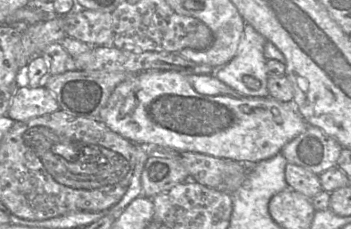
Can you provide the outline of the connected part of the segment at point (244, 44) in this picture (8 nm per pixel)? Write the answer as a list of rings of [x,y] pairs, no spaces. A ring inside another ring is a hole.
[[[245,24],[242,38],[235,57],[226,65],[220,67],[214,76],[221,82],[245,97],[268,97],[267,59],[264,56],[264,46],[267,40],[250,24]],[[245,76],[259,80],[260,88],[250,89],[244,83]]]

